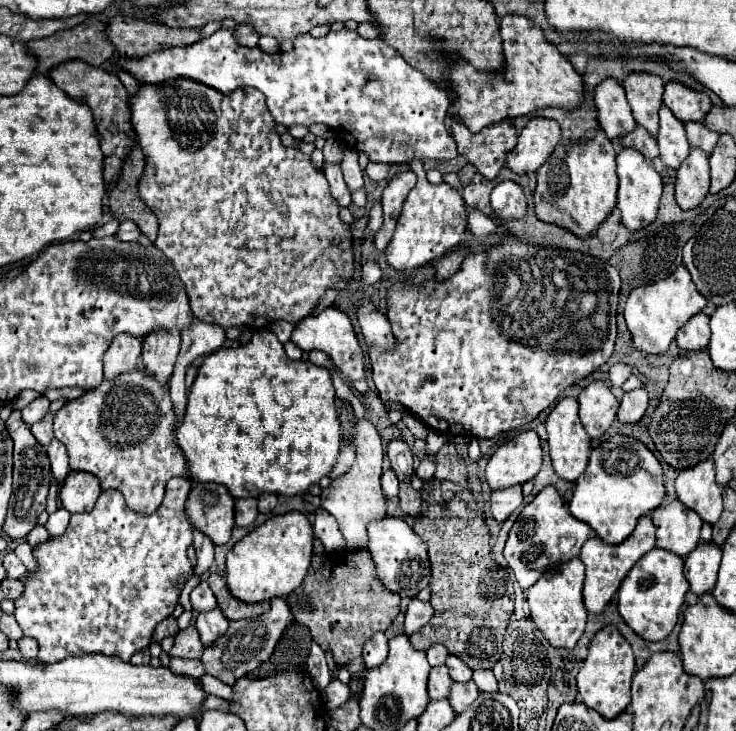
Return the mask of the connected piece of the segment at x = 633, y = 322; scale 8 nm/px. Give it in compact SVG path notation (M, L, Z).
M678 266L676 272L672 272L664 280L634 288L628 294L628 302L624 306L624 318L626 318L626 326L632 336L634 348L638 348L646 354L666 352L670 342L674 340L678 328L684 326L694 314L702 312L706 308L706 304L708 304L708 300L696 290L696 286L684 266Z

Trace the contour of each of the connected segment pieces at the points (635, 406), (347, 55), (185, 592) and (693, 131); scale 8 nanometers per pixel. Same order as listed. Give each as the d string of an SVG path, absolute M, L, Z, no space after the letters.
M644 388L624 392L624 398L622 398L620 410L618 410L618 420L620 422L638 422L646 414L646 408L648 408L648 394Z
M348 28L340 32L328 32L324 38L312 38L310 34L302 34L302 38L296 38L294 50L290 54L264 54L258 46L240 46L234 40L232 30L218 30L210 38L204 38L202 42L190 46L168 48L162 52L148 54L140 60L118 58L114 60L114 64L130 72L138 82L164 82L182 76L204 82L206 86L212 86L222 94L230 94L240 86L252 86L266 96L266 106L276 124L290 128L294 124L310 126L314 122L322 122L342 134L350 148L366 152L372 162L404 164L414 158L450 160L458 156L456 142L452 140L444 124L446 112L450 108L448 92L436 88L436 84L432 84L426 76L414 70L396 48L384 44L380 38L364 40Z
M192 575L191 578L184 585L184 588L182 589L178 602L179 604L182 605L185 611L192 610L190 604L190 593L193 590L193 588L198 584L199 581L200 581L200 577Z
M686 122L684 126L686 126L686 132L688 132L688 142L690 142L690 146L704 148L704 152L710 154L712 148L716 146L720 134L708 130L702 122Z

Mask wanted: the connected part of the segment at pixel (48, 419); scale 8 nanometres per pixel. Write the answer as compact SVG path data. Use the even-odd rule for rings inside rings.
M56 400L56 402L52 402L48 414L46 414L40 422L36 422L36 424L30 428L32 434L34 434L34 438L36 438L44 448L48 448L48 444L50 444L52 438L54 438L54 434L52 434L52 420L54 420L56 412L58 412L62 406L64 406L64 400Z

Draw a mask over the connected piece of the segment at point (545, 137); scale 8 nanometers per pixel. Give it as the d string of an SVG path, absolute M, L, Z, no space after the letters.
M532 118L520 132L516 148L506 158L506 168L528 174L536 172L552 154L560 138L560 126L550 118Z

